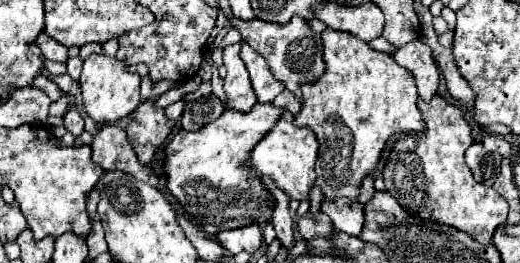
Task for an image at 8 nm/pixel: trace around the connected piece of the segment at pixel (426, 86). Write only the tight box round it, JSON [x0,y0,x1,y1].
[393,40,440,100]

